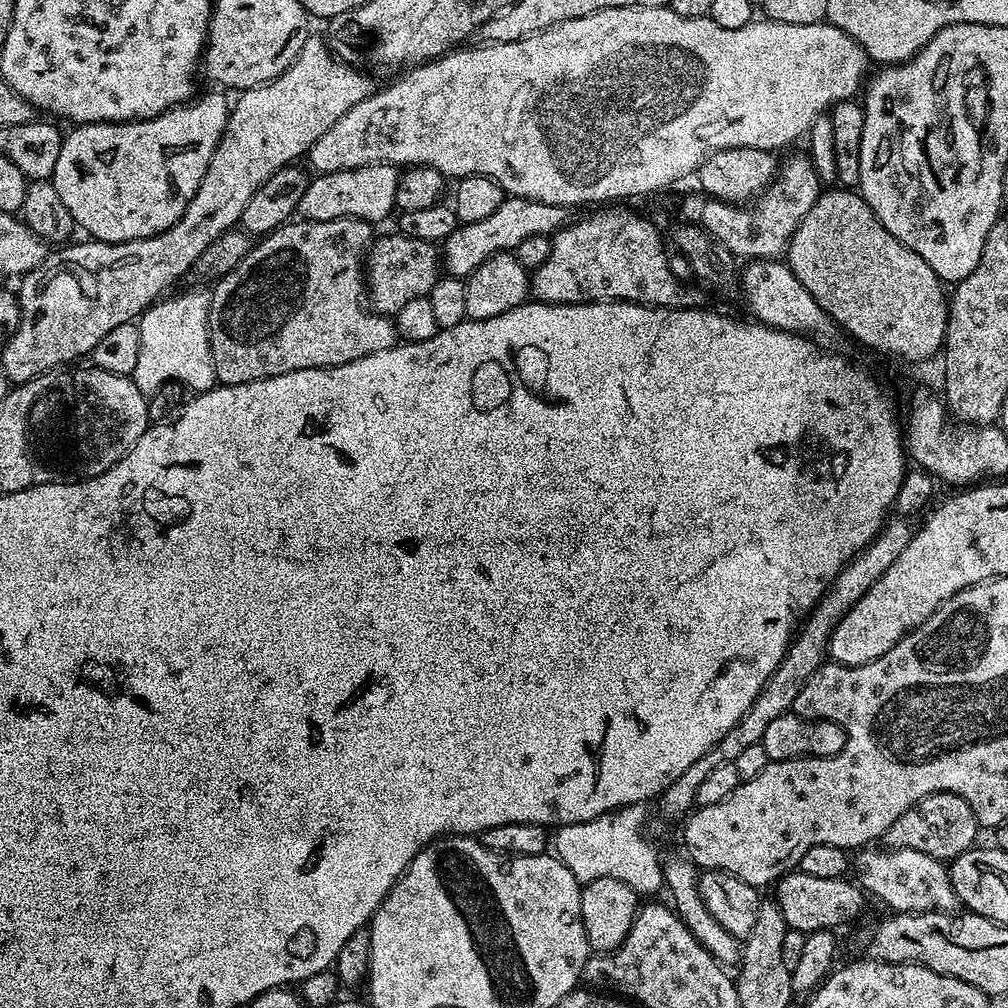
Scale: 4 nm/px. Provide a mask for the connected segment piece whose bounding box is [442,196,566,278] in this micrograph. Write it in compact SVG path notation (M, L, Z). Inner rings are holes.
M521 196L505 198L502 206L494 210L479 222L460 224L450 238L446 238L442 245L442 268L449 276L467 278L471 272L478 270L486 258L499 252L510 252L516 249L518 242L531 236L552 236L560 231L566 223L565 209L553 204L543 204L533 200L524 200Z

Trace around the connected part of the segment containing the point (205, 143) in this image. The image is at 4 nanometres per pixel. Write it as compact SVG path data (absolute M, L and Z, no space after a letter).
M212 90L209 96L193 99L191 102L185 102L177 107L169 108L168 111L158 114L149 120L128 120L124 124L81 124L73 127L72 133L65 135L60 141L58 150L58 163L54 165L54 174L51 182L55 190L58 190L62 203L70 210L73 216L73 222L77 229L85 228L87 235L93 240L101 240L107 244L121 244L131 240L141 240L162 234L174 226L182 218L186 206L190 206L190 198L202 186L202 178L206 174L206 166L210 166L210 158L222 138L225 128L228 127L228 114L230 111L230 100L227 100L225 93L220 90Z

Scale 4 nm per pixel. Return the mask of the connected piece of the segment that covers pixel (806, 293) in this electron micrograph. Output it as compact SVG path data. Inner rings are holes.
M779 259L747 261L739 273L738 288L744 291L744 300L753 312L751 315L761 324L768 324L783 332L799 332L809 338L821 338L834 331L831 318L822 310L822 306L818 306L810 290L806 290L806 286L794 278L787 263Z

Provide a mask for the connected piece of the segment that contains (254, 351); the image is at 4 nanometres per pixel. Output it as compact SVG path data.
M355 216L334 218L333 220L297 219L295 222L283 224L281 228L276 228L273 232L268 233L257 243L260 244L257 248L256 245L249 247L246 255L240 259L240 264L231 268L228 273L215 281L216 289L211 289L212 301L208 307L208 337L210 338L210 350L212 351L216 378L221 385L249 384L266 378L274 378L278 374L290 374L294 370L342 366L346 362L366 358L366 354L374 354L378 350L392 348L398 343L395 323L389 317L373 312L366 303L366 276L362 271L362 261L374 240L372 228L373 225L369 221L361 220Z

